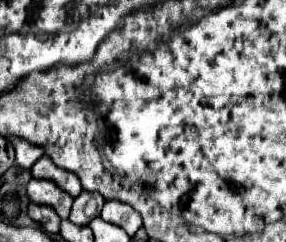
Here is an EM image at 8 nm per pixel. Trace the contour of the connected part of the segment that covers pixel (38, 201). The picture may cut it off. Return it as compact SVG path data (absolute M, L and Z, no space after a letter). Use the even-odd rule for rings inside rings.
M31 179L27 185L27 197L35 205L53 207L61 219L69 217L73 199L69 195L65 195L65 191L61 191L55 183L49 183L43 179Z

